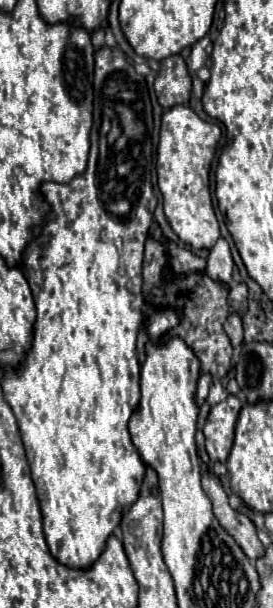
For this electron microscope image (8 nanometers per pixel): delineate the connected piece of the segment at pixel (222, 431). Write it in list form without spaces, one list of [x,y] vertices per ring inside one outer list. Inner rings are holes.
[[[229,395],[225,401],[211,407],[209,417],[203,427],[205,449],[211,461],[225,461],[229,457],[233,437],[235,437],[235,421],[241,409],[241,401],[235,395]]]

